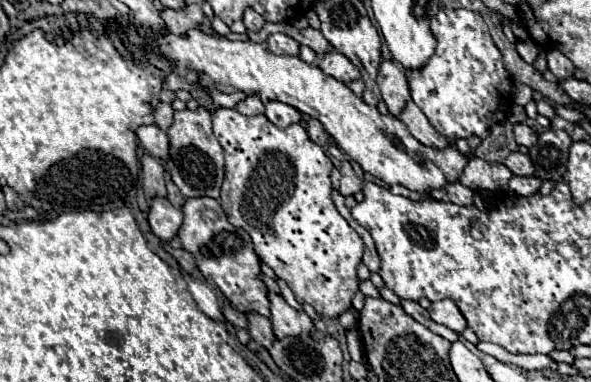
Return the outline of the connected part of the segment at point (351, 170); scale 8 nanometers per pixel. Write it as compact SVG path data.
M353 160L343 162L343 166L341 166L341 188L339 188L339 192L343 196L357 194L361 190L361 186L363 186L363 174L365 172L361 170L361 166L357 162L353 162Z

